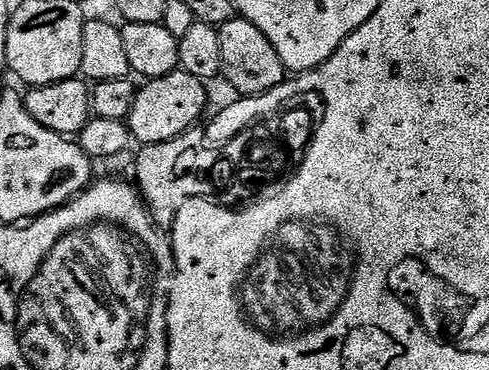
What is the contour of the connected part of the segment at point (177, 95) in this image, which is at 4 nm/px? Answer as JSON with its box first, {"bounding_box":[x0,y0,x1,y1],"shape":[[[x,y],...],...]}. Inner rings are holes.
{"bounding_box":[127,71,209,146],"shape":[[[177,71],[165,77],[145,80],[137,88],[134,107],[127,119],[127,127],[141,146],[166,143],[187,129],[193,128],[208,105],[209,86],[194,79],[194,75]]]}

